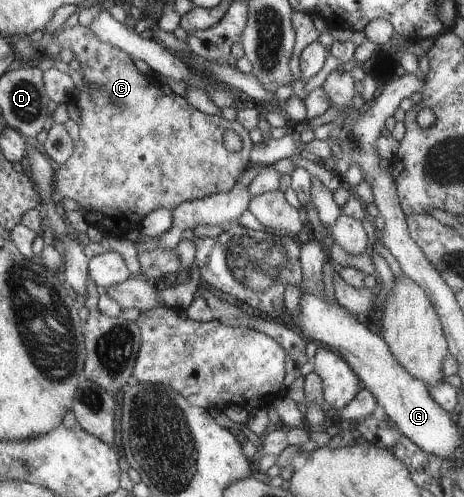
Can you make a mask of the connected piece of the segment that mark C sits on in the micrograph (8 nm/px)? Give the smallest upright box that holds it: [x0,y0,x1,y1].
[51,25,253,238]

